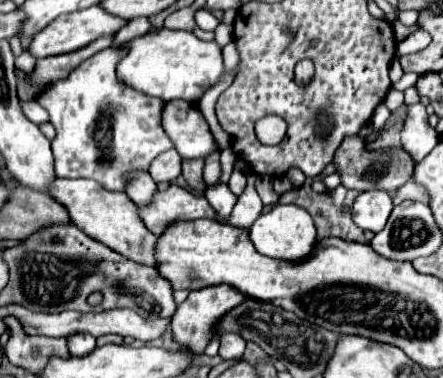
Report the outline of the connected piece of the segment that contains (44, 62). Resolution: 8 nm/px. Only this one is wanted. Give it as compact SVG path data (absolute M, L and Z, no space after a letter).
M106 37L106 39L98 39L90 45L86 45L84 49L78 49L74 53L66 53L66 55L56 55L56 57L50 57L50 59L38 59L36 63L36 69L30 73L30 79L28 83L20 83L18 85L18 97L28 101L28 99L36 99L38 93L50 83L50 81L56 81L56 79L62 79L66 77L72 69L76 69L84 59L92 57L94 53L110 47L112 43L112 37Z

